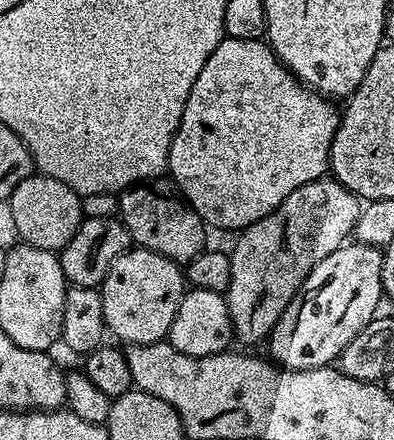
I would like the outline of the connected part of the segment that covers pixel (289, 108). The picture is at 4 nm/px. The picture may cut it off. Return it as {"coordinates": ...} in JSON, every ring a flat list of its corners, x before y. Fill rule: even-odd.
{"coordinates":[[225,36,218,48,210,52,210,60,206,60,202,72,198,72,194,88,190,88,190,100,186,100,178,132,170,144,168,174,171,181,205,224,239,232,274,212,294,188,302,188,302,184,310,184,329,173,328,157,341,115,336,106,335,101,309,90,291,74,267,41]]}

